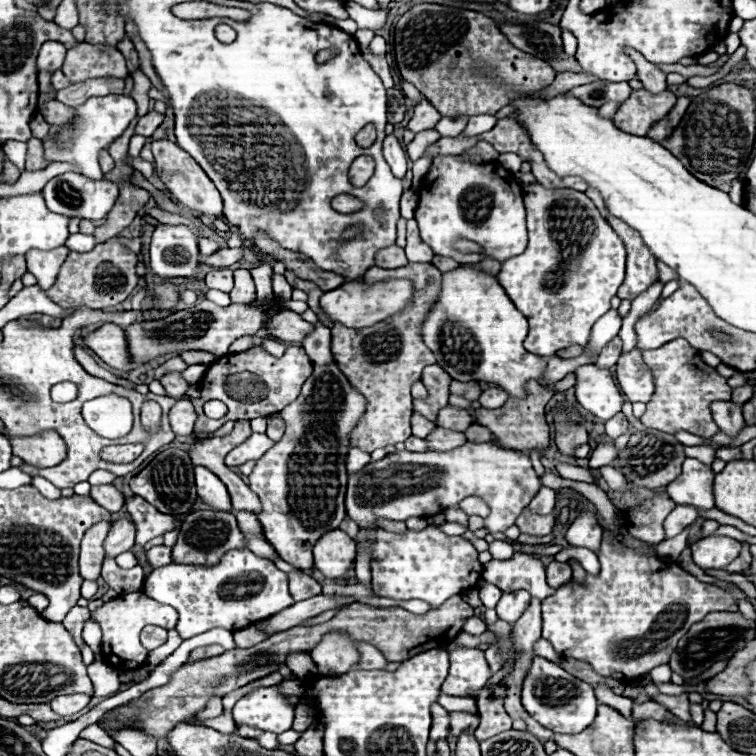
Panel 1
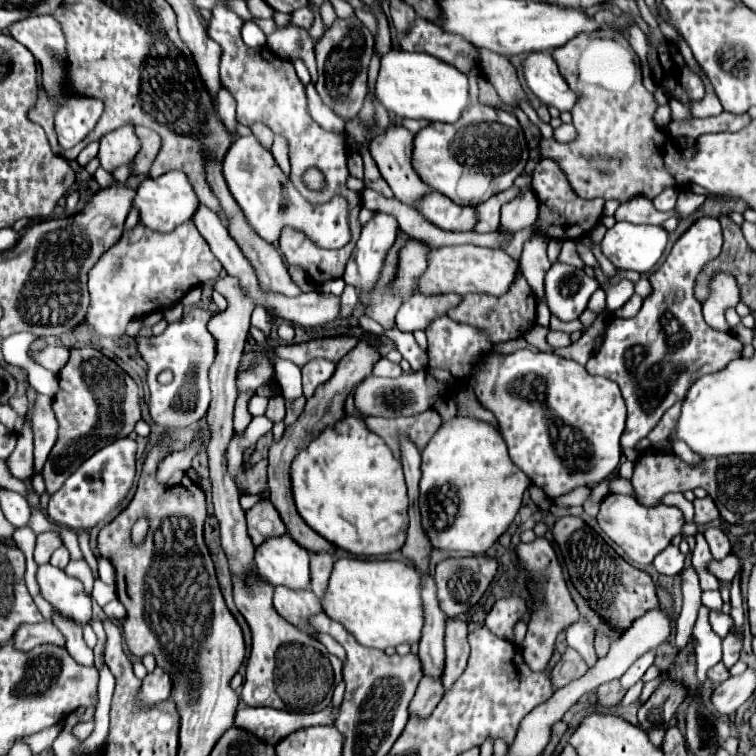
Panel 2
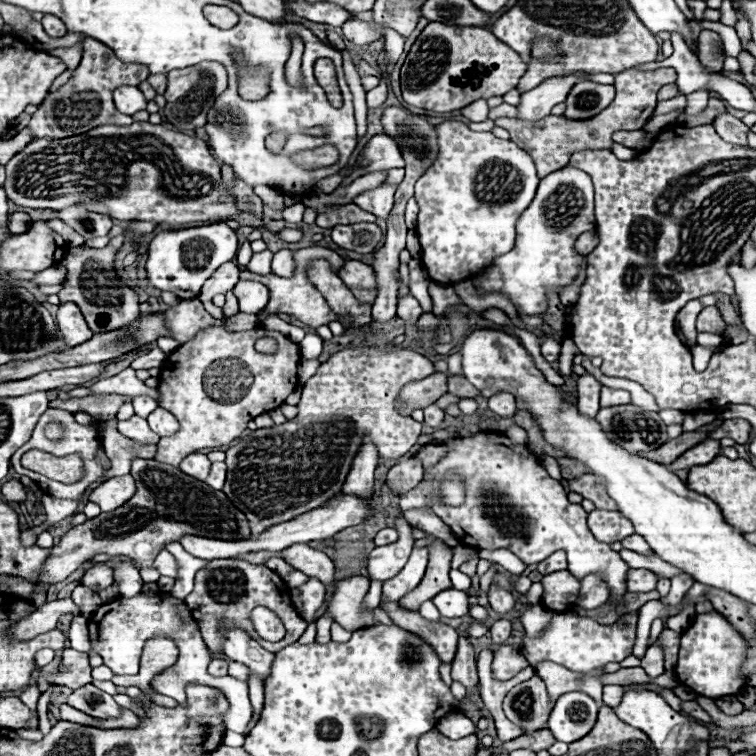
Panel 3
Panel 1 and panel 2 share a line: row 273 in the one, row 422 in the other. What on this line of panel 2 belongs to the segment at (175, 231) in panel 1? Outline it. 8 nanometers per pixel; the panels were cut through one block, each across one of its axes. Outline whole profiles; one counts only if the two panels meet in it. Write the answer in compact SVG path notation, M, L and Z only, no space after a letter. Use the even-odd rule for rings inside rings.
M192 306L180 320L170 322L160 336L138 338L138 350L148 364L148 386L150 386L150 416L152 422L164 430L178 430L196 424L210 406L210 384L208 384L208 370L216 358L216 340L208 332L208 322L212 320L214 312L210 308ZM162 370L172 370L174 382L168 386L158 384L156 376Z

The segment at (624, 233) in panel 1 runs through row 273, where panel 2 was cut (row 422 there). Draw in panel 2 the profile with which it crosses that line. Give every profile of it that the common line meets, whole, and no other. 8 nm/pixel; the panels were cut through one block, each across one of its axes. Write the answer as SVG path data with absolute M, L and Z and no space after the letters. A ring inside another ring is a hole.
M718 218L696 220L672 246L664 264L650 274L652 294L644 298L634 318L612 318L602 336L600 350L588 360L586 370L616 382L622 390L628 418L622 434L622 448L636 448L658 424L662 414L680 402L688 388L702 376L722 370L742 354L742 344L730 332L712 330L694 300L694 282L702 266L716 258L722 248L722 228Z

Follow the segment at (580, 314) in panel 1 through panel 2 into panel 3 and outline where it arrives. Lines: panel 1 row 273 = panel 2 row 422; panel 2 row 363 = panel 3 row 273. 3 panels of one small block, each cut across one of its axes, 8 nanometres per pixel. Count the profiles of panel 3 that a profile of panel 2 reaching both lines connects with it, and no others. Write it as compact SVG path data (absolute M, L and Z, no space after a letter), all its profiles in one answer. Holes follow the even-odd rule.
M572 166L548 174L540 180L532 204L518 218L514 248L508 254L498 256L490 268L474 278L478 294L508 294L514 306L522 312L520 320L526 326L536 328L544 324L546 290L558 292L576 278L582 256L574 250L574 242L586 230L594 230L594 222L594 186L590 176Z

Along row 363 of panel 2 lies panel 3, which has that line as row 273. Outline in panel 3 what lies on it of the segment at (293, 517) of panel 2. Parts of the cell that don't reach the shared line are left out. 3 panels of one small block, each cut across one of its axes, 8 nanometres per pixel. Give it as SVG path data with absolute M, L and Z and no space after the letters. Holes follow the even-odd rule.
M348 260L342 272L338 272L338 276L360 304L374 304L378 296L378 282L372 266L362 264L358 260Z

